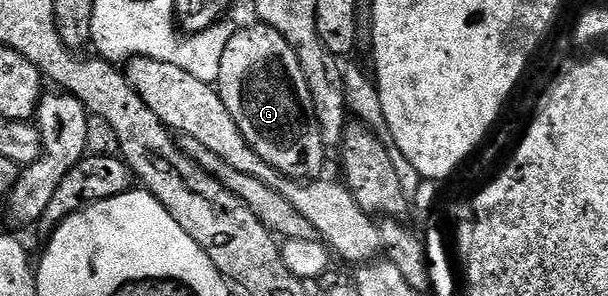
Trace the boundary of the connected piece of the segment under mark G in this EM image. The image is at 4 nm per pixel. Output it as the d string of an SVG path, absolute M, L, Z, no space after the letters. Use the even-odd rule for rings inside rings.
M257 22L255 26L240 27L229 41L218 80L222 101L242 137L266 165L291 179L319 179L325 174L326 148L306 73L298 65L298 53L282 33L265 23Z

